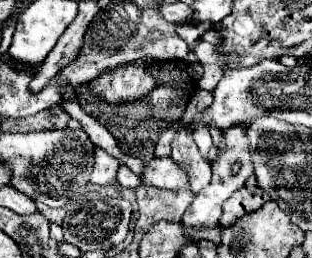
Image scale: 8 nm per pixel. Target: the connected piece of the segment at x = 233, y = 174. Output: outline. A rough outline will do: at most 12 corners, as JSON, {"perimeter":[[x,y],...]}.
{"perimeter":[[246,125],[224,131],[226,149],[212,163],[212,181],[182,217],[208,225],[224,201],[244,187],[252,161]]}

